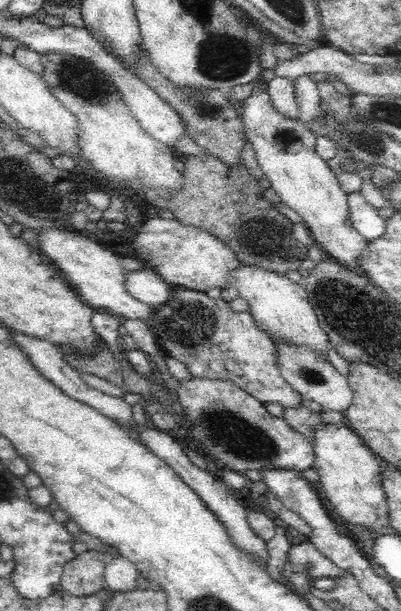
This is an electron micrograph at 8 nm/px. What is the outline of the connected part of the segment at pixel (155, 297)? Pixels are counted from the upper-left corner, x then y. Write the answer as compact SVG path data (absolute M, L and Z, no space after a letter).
M151 269L125 273L125 290L132 298L150 306L159 306L169 301L173 285L165 283Z

